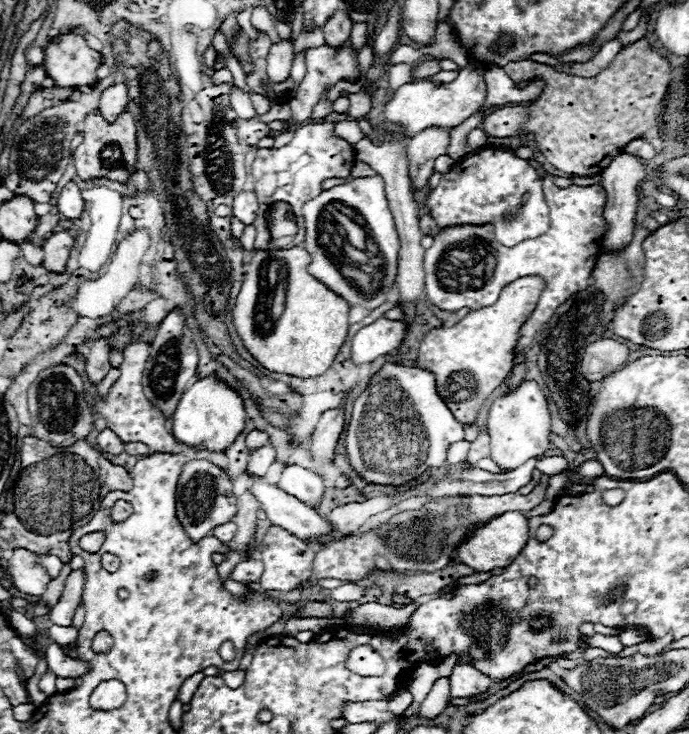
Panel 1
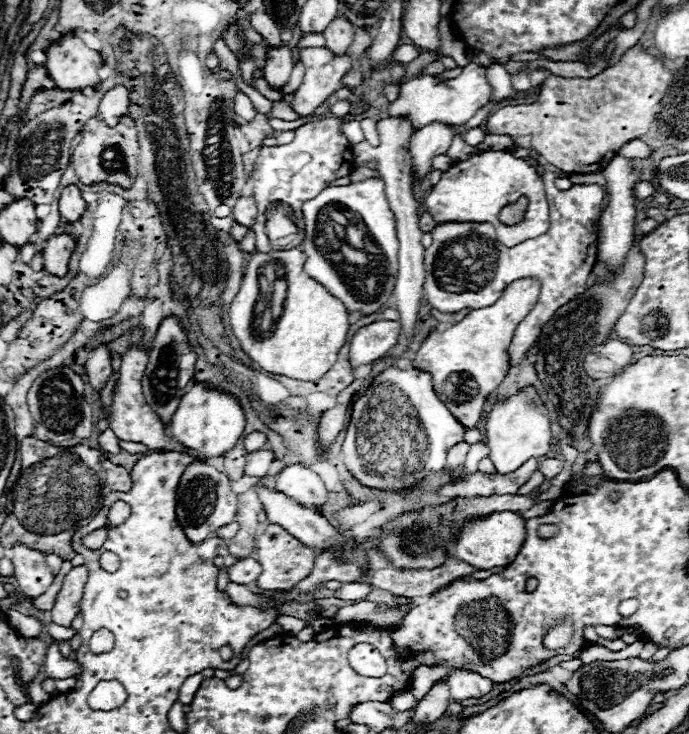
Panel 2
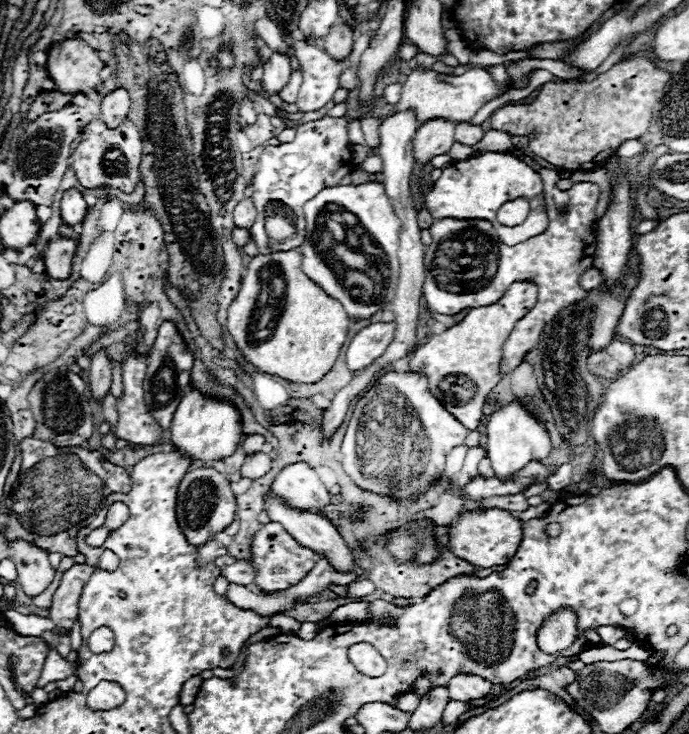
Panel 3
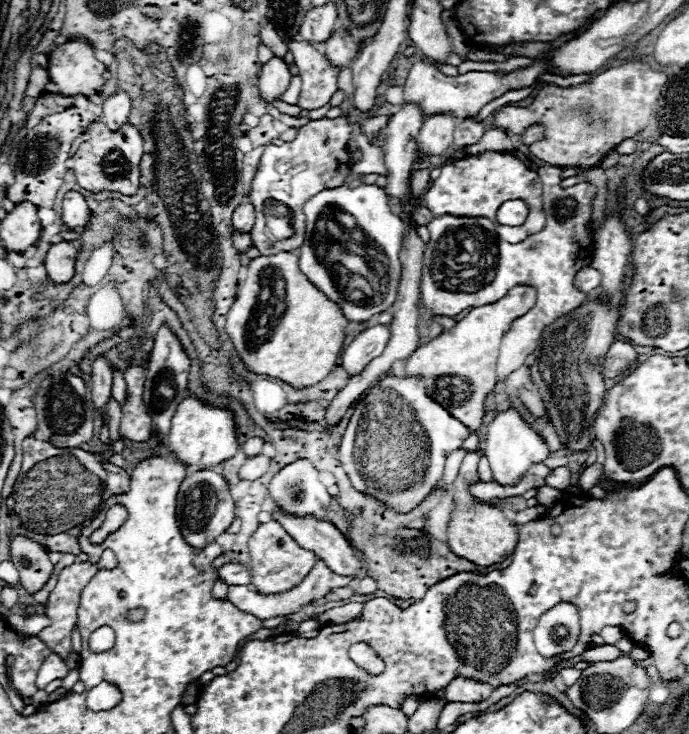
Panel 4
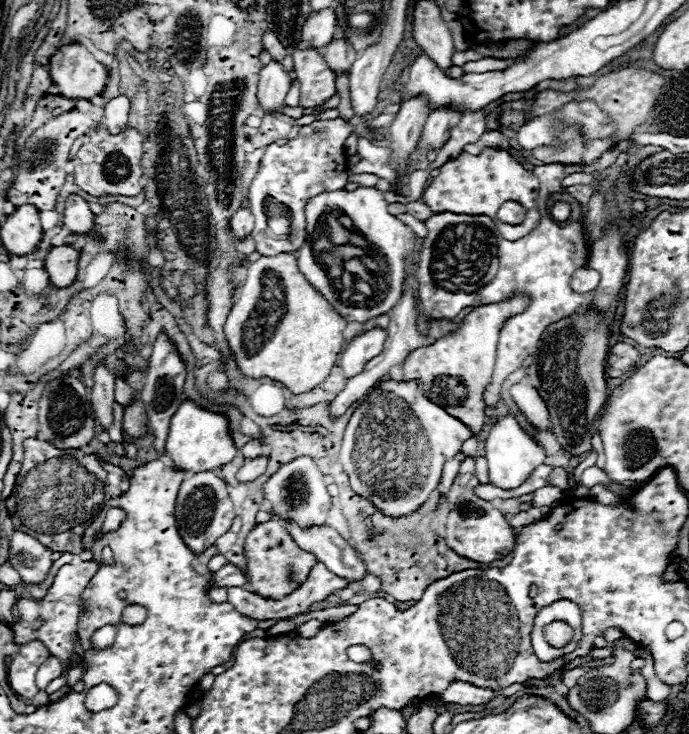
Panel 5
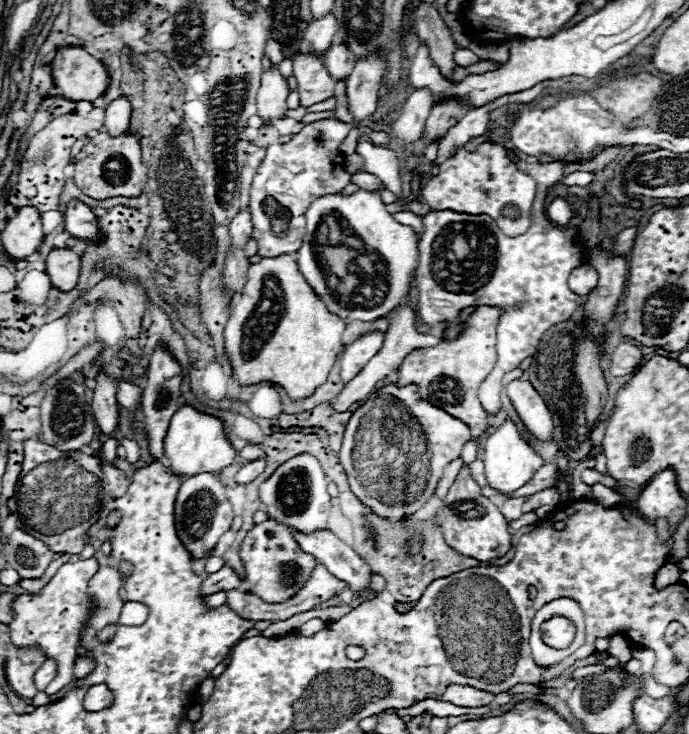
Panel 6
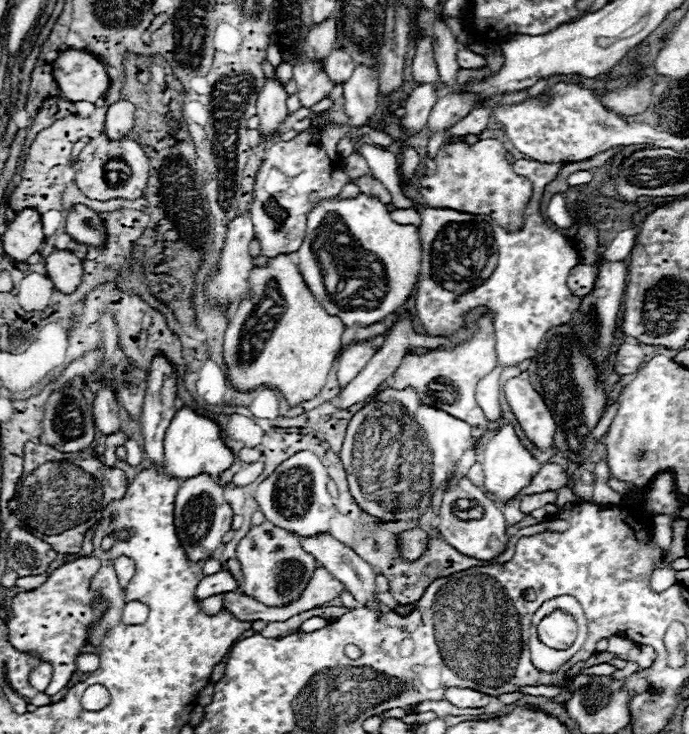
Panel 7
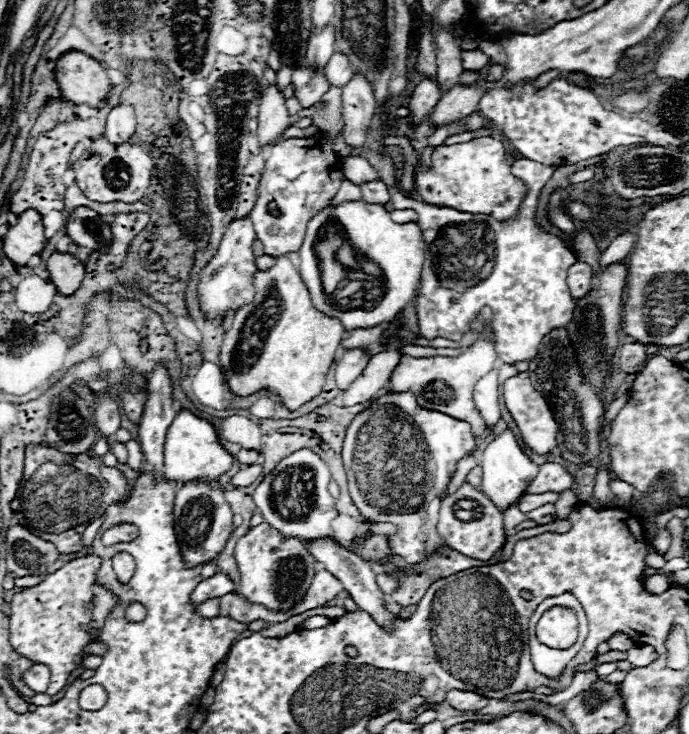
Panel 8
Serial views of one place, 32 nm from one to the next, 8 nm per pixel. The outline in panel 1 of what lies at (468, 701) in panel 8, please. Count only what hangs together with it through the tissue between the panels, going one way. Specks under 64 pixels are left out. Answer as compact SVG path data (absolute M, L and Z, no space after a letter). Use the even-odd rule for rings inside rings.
M460 662L454 666L450 676L450 696L470 698L486 692L492 686L492 678L484 676L472 662Z

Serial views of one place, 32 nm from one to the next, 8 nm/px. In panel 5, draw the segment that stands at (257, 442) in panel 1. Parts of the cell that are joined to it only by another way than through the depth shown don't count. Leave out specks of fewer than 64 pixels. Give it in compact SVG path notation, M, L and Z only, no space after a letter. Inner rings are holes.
M250 440L242 446L242 454L244 458L256 458L262 454L262 442L260 440Z

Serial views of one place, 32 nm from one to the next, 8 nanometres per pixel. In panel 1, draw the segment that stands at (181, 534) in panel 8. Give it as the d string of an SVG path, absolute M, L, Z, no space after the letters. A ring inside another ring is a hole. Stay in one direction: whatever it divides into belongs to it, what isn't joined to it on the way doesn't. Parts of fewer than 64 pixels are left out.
M196 458L190 460L178 478L176 486L176 514L182 522L186 534L198 542L200 538L208 536L216 526L230 522L236 514L236 496L232 492L232 480L230 476L212 464L208 458Z

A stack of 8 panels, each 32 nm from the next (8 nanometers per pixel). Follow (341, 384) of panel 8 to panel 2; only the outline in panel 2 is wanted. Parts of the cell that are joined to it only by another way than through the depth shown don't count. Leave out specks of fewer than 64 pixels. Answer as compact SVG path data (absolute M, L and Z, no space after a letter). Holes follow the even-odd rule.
M376 320L360 328L350 340L350 364L354 368L370 364L398 344L400 322Z

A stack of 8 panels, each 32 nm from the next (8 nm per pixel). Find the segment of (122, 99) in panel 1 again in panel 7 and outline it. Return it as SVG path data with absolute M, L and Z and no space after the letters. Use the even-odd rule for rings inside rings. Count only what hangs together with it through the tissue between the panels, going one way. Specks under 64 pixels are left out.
M118 100L112 106L108 106L104 132L108 134L110 140L126 138L132 132L132 126L134 126L132 120L134 120L134 106L126 100Z

